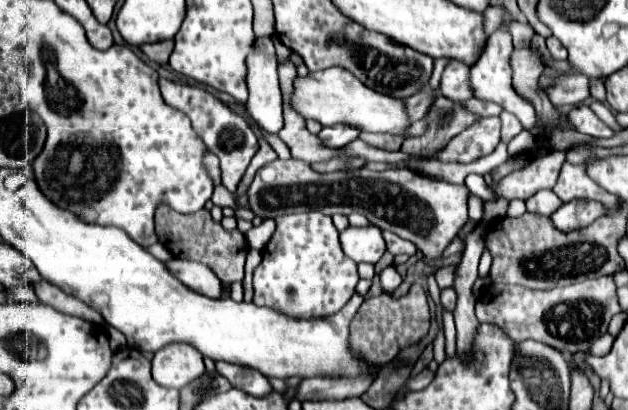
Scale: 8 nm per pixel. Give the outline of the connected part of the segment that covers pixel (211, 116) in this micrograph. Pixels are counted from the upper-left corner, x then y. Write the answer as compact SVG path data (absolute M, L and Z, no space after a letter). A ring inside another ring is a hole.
M159 78L159 88L163 94L163 100L181 110L183 114L187 114L191 118L191 124L195 128L195 132L203 138L203 142L209 146L209 150L221 160L221 182L229 192L237 190L237 184L241 182L251 158L255 156L255 152L259 150L259 142L253 134L253 130L249 128L249 124L233 114L217 96L213 96L211 92L207 92L201 86L191 86L191 84L181 84L181 82L173 82L167 78ZM225 132L233 132L233 134L225 134Z

